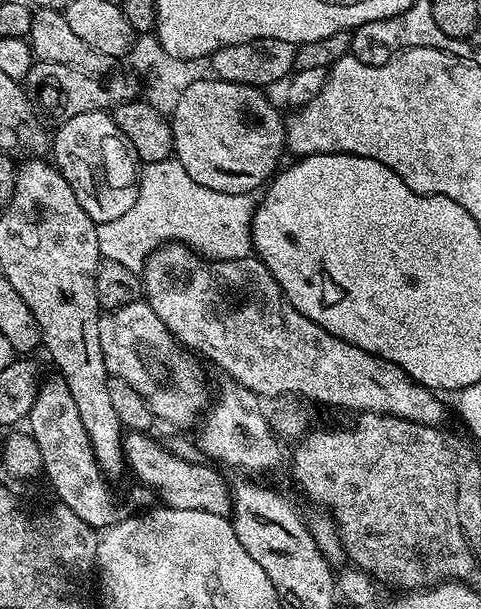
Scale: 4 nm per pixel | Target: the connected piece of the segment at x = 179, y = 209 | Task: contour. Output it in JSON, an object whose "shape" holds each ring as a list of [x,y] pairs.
{"shape":[[[174,158],[163,161],[144,163],[139,174],[137,202],[121,214],[121,218],[113,218],[113,222],[105,222],[97,227],[97,246],[99,255],[104,260],[112,260],[129,267],[136,273],[142,273],[148,258],[163,244],[185,244],[208,260],[240,260],[252,255],[251,223],[255,217],[257,200],[250,192],[241,194],[225,194],[221,190],[209,190],[209,186],[201,186],[201,182],[193,182],[189,174],[185,174],[185,166]]]}

